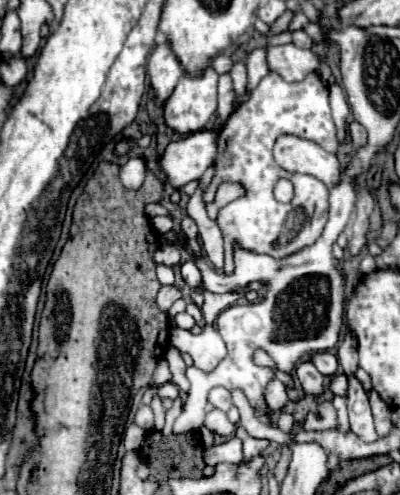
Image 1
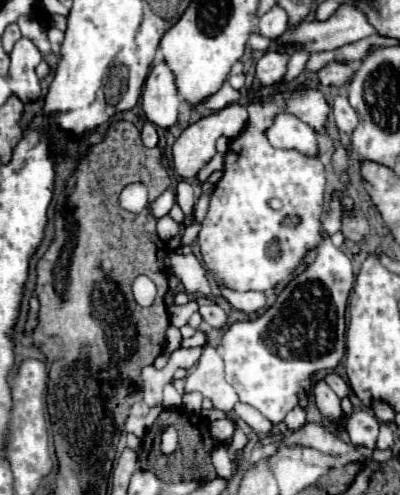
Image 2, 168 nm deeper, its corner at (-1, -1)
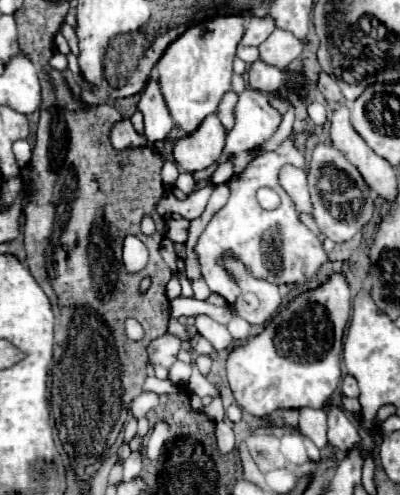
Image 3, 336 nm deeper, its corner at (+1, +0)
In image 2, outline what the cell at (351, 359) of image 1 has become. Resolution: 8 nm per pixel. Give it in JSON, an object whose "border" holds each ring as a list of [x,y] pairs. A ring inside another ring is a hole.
{"border":[[[363,408],[359,412],[351,412],[347,416],[347,434],[351,438],[353,446],[365,446],[373,448],[377,434],[379,434],[379,420],[373,416],[369,408]]]}

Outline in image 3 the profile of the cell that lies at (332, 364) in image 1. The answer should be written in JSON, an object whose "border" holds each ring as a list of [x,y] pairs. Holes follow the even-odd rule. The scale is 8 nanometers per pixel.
{"border":[[[347,375],[347,377],[343,379],[343,385],[341,385],[341,393],[343,393],[345,397],[359,397],[357,381],[355,381],[351,375]]]}

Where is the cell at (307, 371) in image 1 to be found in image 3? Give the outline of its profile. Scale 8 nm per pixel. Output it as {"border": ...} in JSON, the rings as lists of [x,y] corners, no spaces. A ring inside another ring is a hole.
{"border":[[[337,405],[327,407],[327,419],[329,419],[329,431],[327,431],[327,439],[333,447],[341,449],[341,451],[349,451],[351,447],[355,447],[361,437],[357,427],[351,423],[351,419],[345,415],[345,411]]]}

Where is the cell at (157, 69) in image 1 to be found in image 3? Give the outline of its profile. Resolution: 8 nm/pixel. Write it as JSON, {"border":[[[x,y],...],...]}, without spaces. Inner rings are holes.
{"border":[[[149,81],[147,87],[141,91],[139,111],[143,113],[145,119],[145,137],[151,143],[163,141],[173,129],[173,117],[163,99],[159,81]]]}

